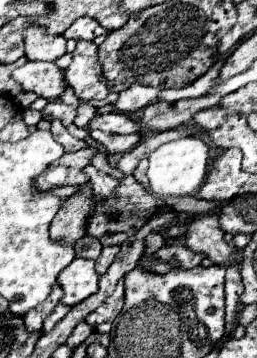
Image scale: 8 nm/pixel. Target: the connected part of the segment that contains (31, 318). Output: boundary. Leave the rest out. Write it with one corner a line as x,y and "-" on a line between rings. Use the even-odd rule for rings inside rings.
55,286
55,288
53,288
53,294
51,294
45,302
41,302
41,306
37,306
37,308
29,310
29,314
25,314
23,320
25,320
25,328
27,328
29,334
43,332
43,322
45,322
45,318
55,310
55,306
59,304
61,298
63,298
63,290
61,290
59,286

